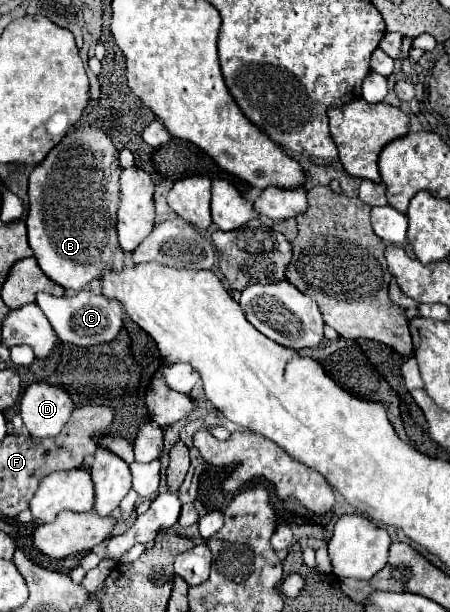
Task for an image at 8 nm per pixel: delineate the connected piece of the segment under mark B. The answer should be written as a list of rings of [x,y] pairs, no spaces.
[[[100,120],[88,128],[76,128],[68,132],[58,146],[40,162],[30,174],[30,212],[28,212],[28,242],[34,250],[38,266],[48,274],[50,280],[64,286],[66,290],[82,290],[92,280],[102,280],[106,270],[122,270],[124,252],[116,238],[116,208],[118,208],[118,150],[112,144],[110,120]]]

